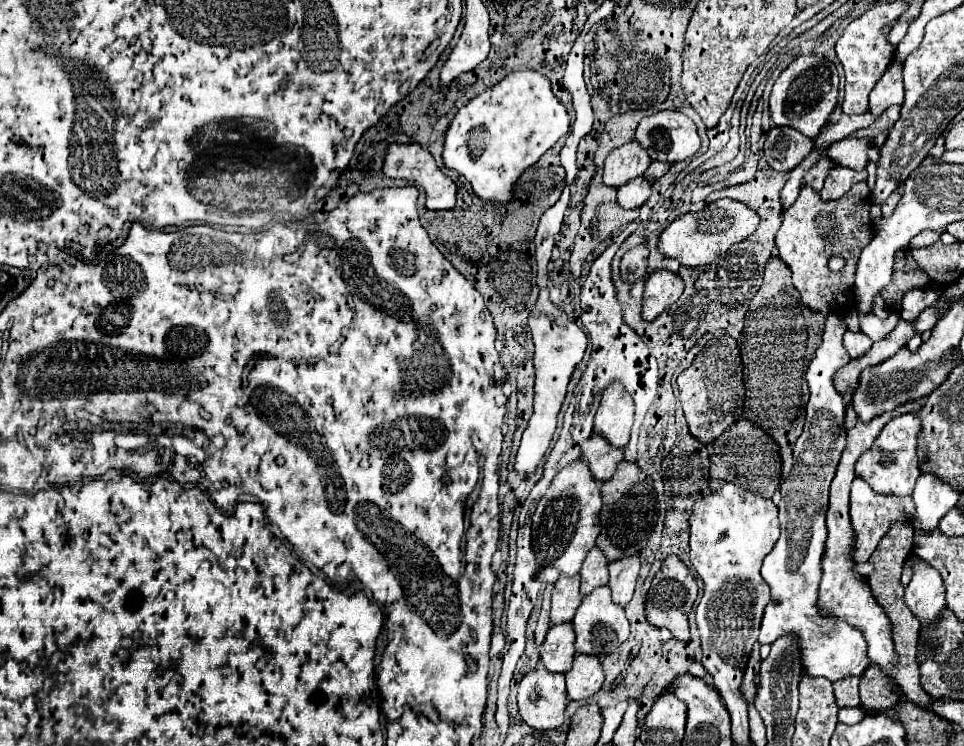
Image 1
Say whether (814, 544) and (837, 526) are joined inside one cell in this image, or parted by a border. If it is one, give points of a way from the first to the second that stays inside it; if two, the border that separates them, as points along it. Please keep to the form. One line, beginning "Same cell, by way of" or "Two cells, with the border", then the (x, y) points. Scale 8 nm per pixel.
Two cells, with the border (819, 599), (819, 586), (822, 576), (821, 562), (827, 543), (825, 518), (828, 510), (830, 485), (834, 480), (835, 472)

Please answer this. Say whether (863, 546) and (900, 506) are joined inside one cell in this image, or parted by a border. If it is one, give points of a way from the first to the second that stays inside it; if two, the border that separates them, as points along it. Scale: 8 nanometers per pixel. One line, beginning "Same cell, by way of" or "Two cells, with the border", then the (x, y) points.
Same cell, by way of (868, 545)

